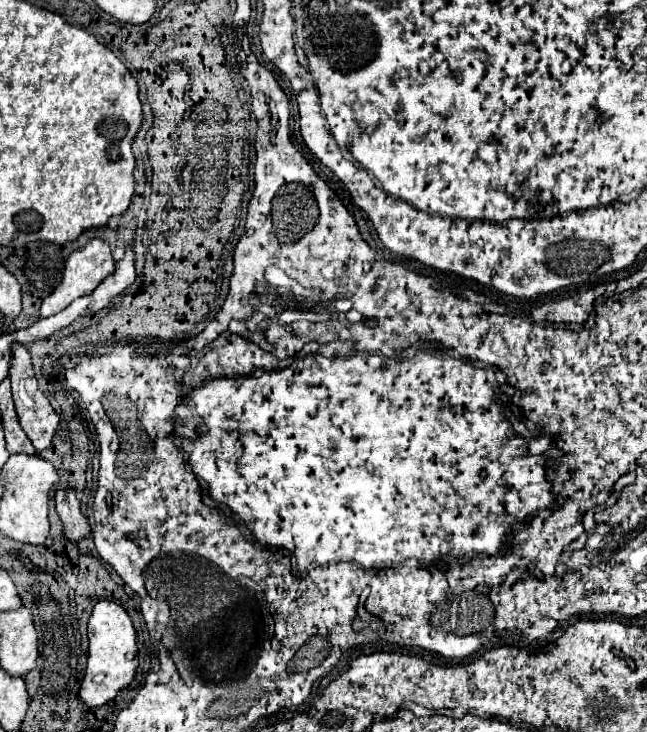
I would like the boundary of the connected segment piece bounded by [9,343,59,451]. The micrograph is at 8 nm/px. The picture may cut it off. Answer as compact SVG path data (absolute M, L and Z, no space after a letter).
M13 343L11 345L11 365L9 365L9 381L11 381L11 389L13 389L13 401L15 401L15 411L19 417L19 423L23 427L23 431L27 433L27 437L31 439L35 451L41 451L45 447L51 445L51 437L59 425L59 417L53 411L51 403L47 401L47 397L39 391L37 387L37 379L33 373L33 365L31 365L31 355L27 351L25 345L21 343Z

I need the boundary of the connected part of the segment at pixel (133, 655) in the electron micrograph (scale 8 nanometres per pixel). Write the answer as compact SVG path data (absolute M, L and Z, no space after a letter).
M99 601L88 621L88 658L81 681L79 699L87 707L101 707L123 691L135 677L137 669L137 635L127 611L115 601Z

